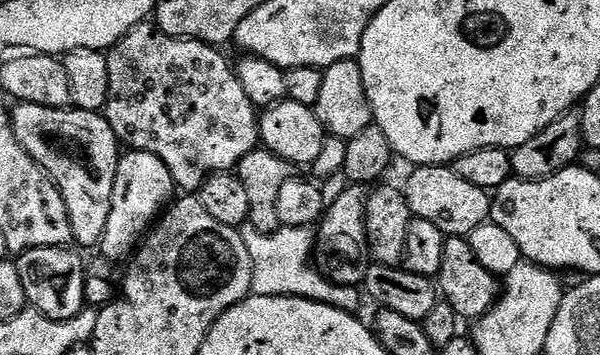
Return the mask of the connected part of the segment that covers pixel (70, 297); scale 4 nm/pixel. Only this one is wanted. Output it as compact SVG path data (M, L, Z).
M67 245L60 247L34 247L22 252L17 262L21 279L25 281L27 302L53 319L73 318L81 313L87 303L86 283L89 269L83 264L78 250L70 251Z

